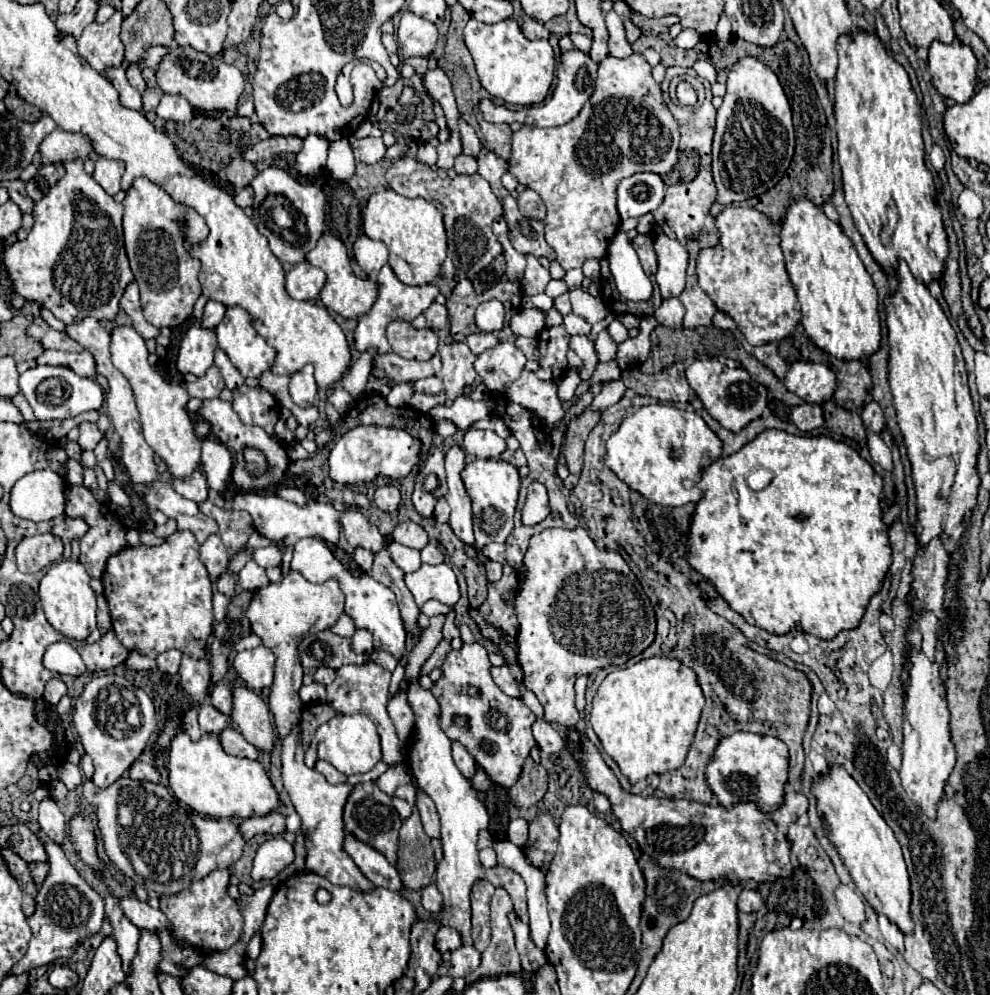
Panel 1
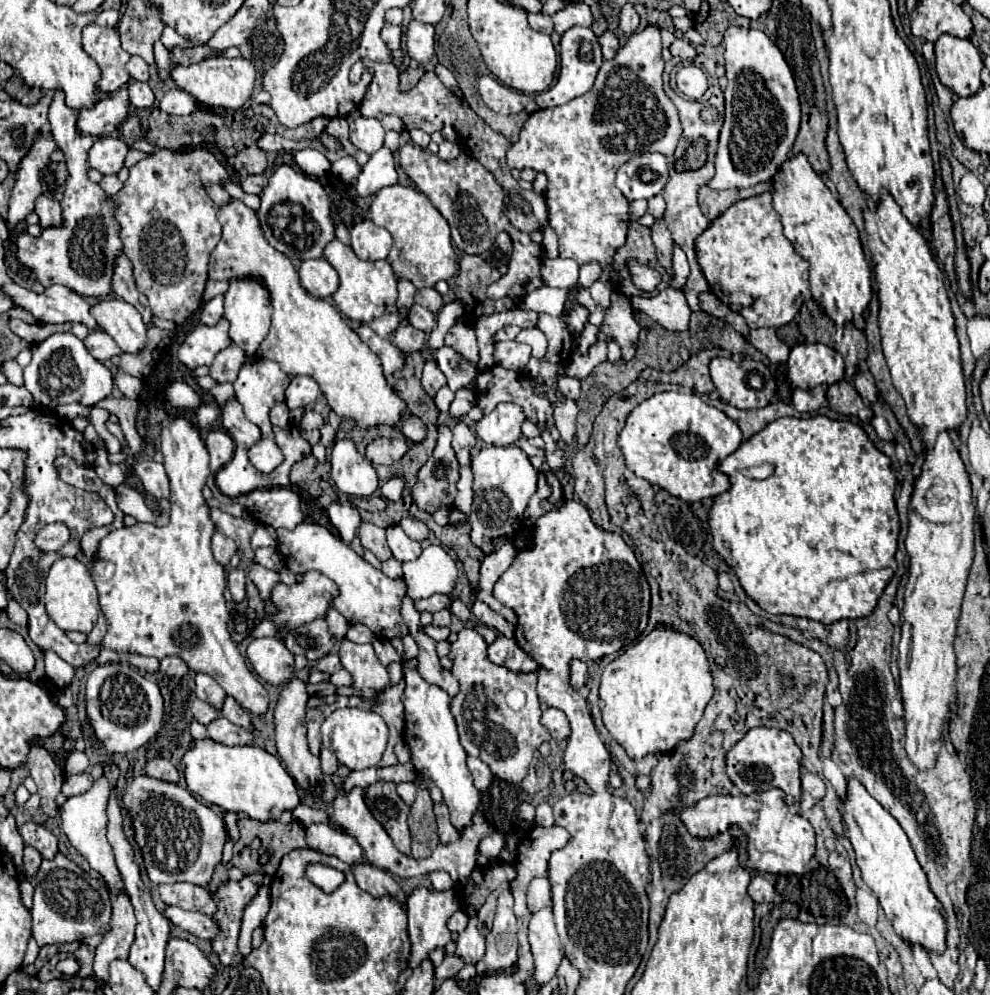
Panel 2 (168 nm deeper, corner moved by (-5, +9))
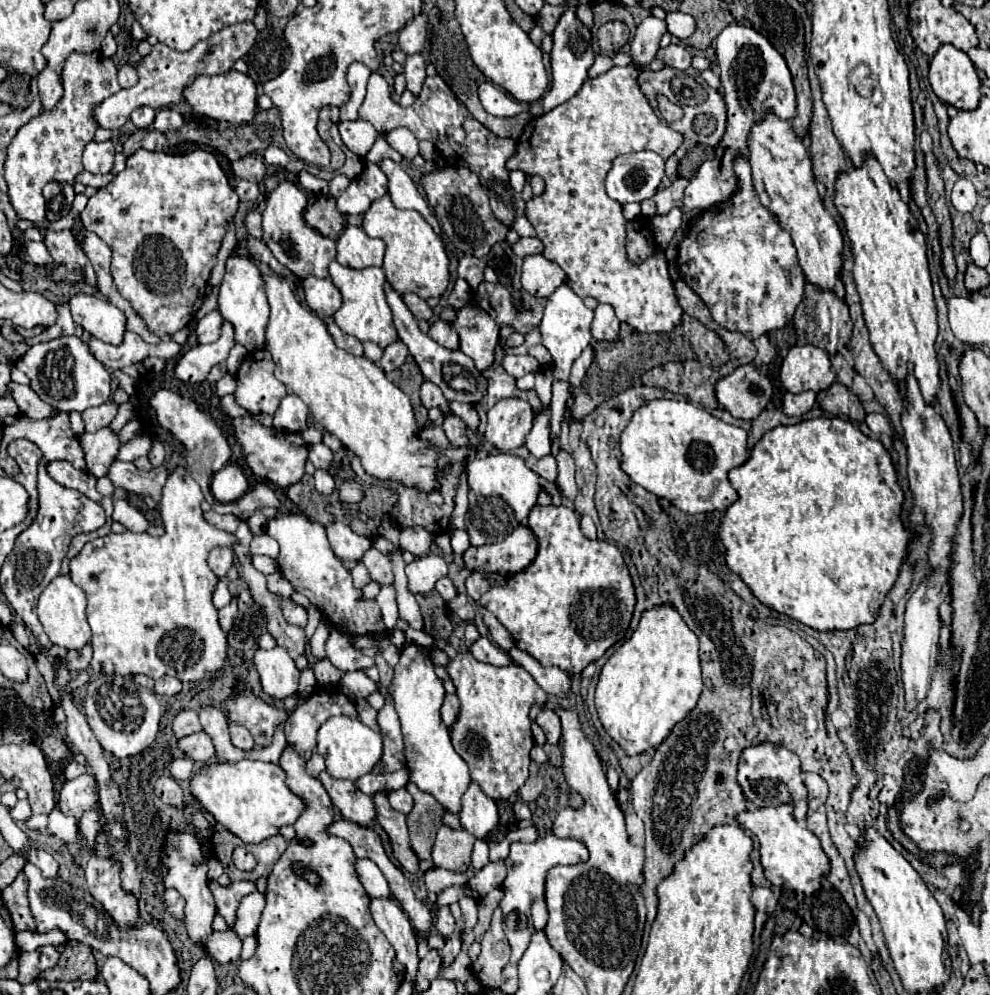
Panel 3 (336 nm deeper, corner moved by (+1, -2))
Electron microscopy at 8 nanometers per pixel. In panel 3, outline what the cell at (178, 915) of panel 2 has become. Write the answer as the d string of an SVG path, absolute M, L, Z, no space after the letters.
M233 930L213 932L205 950L215 962L231 964L231 962L237 962L241 956L241 940Z

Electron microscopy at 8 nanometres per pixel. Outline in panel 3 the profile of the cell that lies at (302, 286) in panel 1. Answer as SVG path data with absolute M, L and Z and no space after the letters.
M307 278L303 280L303 290L309 308L321 318L329 318L341 308L341 292L327 278Z

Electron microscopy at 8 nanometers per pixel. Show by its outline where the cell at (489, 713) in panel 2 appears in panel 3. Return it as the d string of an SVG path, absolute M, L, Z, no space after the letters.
M469 652L457 654L447 672L457 688L461 712L451 730L453 748L469 764L471 778L491 800L507 800L527 780L529 752L533 748L529 710L533 704L545 704L547 692L519 664L493 666L475 660Z

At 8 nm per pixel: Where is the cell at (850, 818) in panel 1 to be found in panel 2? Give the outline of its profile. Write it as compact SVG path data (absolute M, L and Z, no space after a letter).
M859 779L847 781L847 795L843 799L843 825L855 849L855 861L861 869L863 881L879 897L879 903L893 923L899 937L907 943L923 945L929 951L945 949L945 919L943 907L929 891L925 871L917 863L911 843L897 823L897 819L873 799Z

